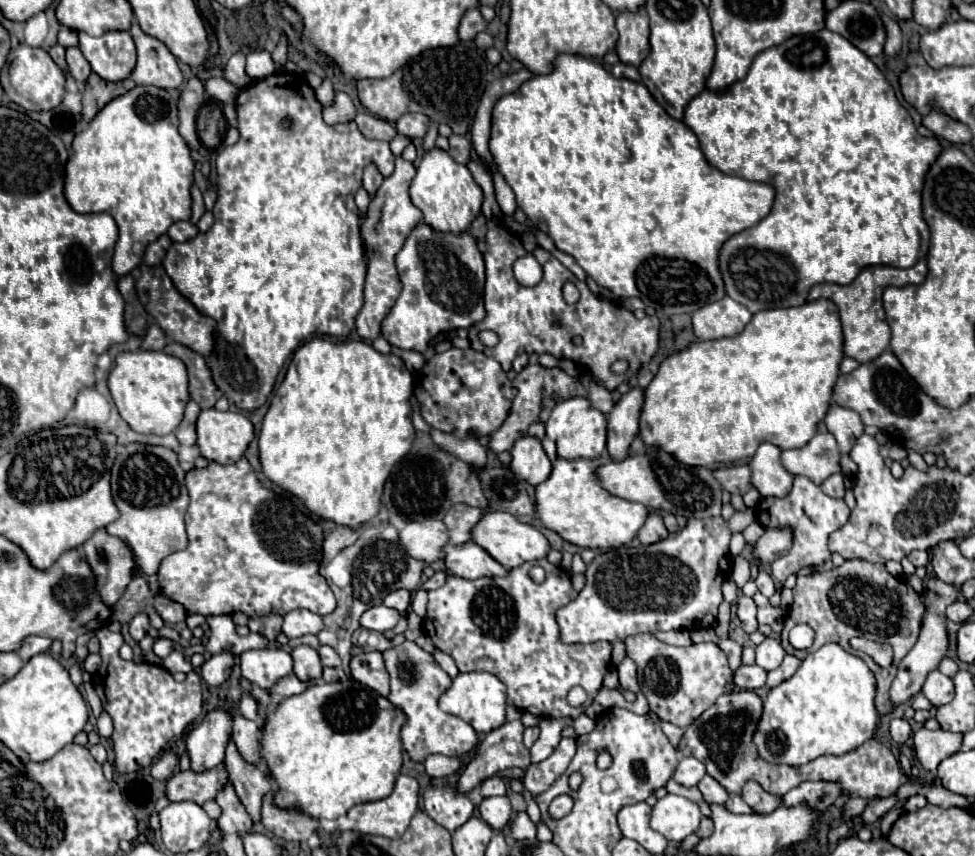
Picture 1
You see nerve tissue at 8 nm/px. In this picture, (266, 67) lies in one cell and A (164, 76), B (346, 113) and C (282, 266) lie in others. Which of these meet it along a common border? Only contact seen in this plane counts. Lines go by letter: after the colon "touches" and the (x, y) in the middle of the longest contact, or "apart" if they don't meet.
A: apart
B: apart
C: touches (264, 77)

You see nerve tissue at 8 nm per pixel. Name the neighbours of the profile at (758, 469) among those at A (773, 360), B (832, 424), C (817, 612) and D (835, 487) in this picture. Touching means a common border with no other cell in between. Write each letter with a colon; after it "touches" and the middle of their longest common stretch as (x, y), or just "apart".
A: touches (762, 443)
B: apart
C: apart
D: apart

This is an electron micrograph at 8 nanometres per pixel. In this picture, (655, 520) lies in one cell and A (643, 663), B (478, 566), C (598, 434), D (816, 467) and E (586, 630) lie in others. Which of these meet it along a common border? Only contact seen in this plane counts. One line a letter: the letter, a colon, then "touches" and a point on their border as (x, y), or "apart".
A: apart
B: apart
C: apart
D: apart
E: touches (656, 541)

